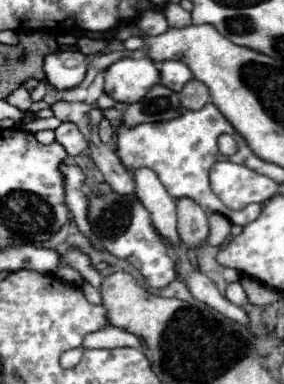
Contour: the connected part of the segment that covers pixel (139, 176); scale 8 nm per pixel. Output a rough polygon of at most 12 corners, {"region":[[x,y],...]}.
{"region":[[136,169],[136,197],[158,233],[180,245],[176,201],[152,169]]}

